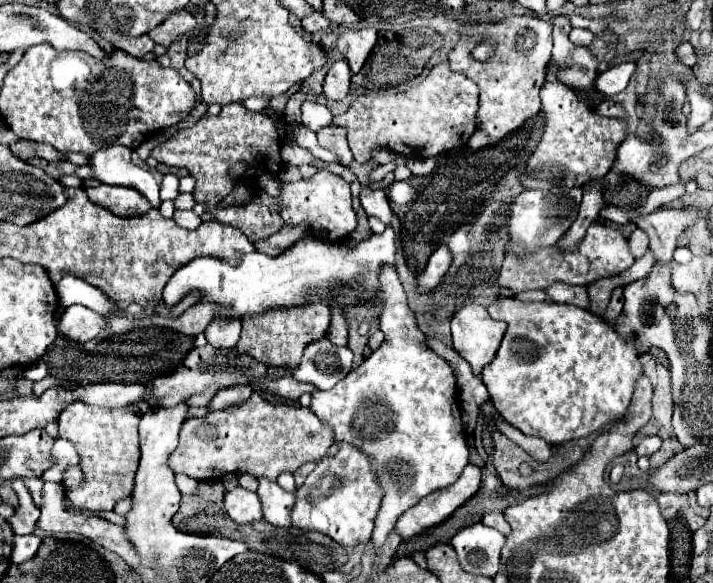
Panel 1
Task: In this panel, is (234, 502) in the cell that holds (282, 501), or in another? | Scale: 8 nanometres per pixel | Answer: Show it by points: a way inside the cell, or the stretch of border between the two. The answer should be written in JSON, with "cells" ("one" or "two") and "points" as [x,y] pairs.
{"cells":"two","points":[[256,493],[258,495],[258,498],[260,498],[260,502],[262,503],[263,519]]}

